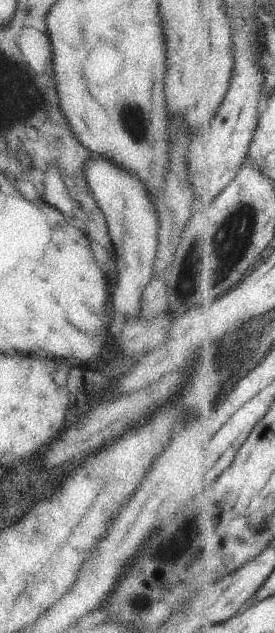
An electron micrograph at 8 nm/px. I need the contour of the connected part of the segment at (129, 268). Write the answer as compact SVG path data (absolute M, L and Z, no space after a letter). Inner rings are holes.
M89 155L85 175L89 189L97 206L108 218L108 233L111 237L117 267L116 289L112 291L112 315L114 317L136 317L139 312L140 297L151 282L154 259L158 251L158 212L157 205L142 183L140 177L128 173L128 169L112 163L104 155Z

